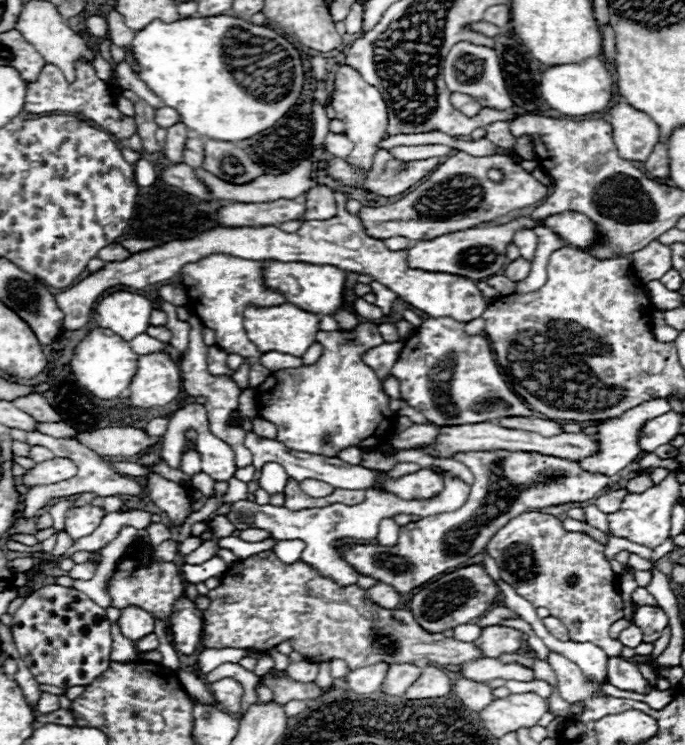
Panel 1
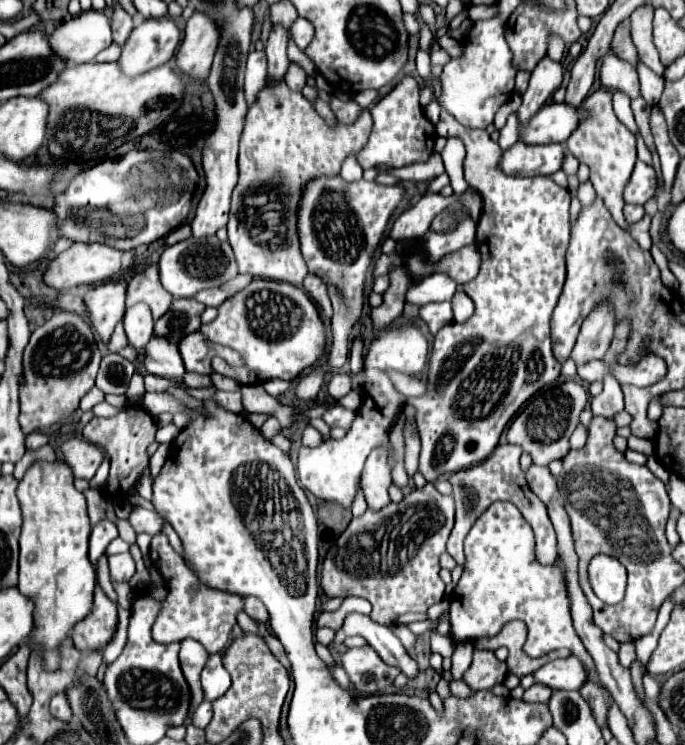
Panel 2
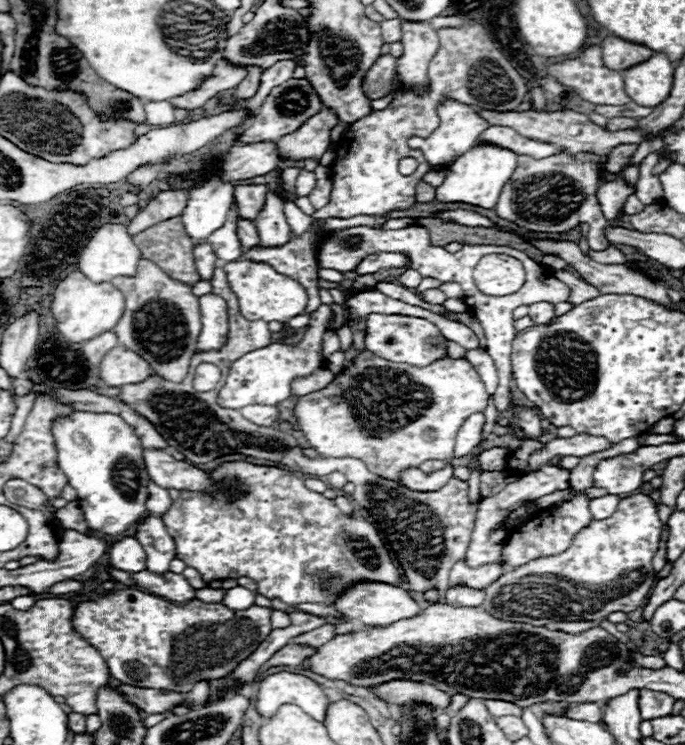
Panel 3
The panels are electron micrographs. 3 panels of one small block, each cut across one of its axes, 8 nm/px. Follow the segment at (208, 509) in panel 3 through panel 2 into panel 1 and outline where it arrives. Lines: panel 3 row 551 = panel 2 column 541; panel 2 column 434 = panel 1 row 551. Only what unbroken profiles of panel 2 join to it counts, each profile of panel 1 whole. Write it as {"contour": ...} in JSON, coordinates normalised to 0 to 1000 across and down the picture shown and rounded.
{"contour":[[[715,604],[715,607],[677,607],[663,612],[669,620],[680,623],[692,634],[692,650],[686,655],[683,674],[657,690],[639,690],[613,695],[584,709],[581,728],[575,733],[546,730],[496,730],[491,738],[502,754],[508,754],[523,770],[540,773],[552,781],[575,787],[581,797],[596,797],[634,773],[654,768],[657,762],[672,762],[689,746],[701,744],[721,711],[730,711],[745,695],[768,687],[771,682],[797,682],[826,674],[853,674],[870,668],[885,652],[888,639],[864,636],[847,628],[838,617],[806,615],[780,607],[745,607],[745,604]]]}

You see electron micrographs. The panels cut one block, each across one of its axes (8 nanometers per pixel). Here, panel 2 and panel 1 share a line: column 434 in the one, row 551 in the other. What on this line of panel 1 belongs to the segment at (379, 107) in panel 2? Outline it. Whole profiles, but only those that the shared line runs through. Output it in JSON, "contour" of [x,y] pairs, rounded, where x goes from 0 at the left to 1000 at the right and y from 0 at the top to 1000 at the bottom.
{"contour":[[[199,733],[169,760],[166,776],[164,776],[161,789],[158,789],[161,803],[164,803],[161,813],[166,813],[172,819],[178,819],[184,813],[207,813],[222,827],[231,827],[234,832],[245,832],[248,824],[251,824],[251,811],[269,797],[263,768],[251,754],[245,754],[245,757],[222,754],[219,762],[210,762],[207,754],[204,754],[204,744],[207,744],[207,738],[204,738],[204,733]]]}

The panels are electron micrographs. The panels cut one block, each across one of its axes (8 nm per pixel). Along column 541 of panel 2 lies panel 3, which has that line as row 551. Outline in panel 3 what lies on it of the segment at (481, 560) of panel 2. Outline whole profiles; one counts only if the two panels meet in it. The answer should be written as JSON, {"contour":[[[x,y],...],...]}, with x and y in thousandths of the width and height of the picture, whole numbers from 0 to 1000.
{"contour":[[[923,663],[908,668],[899,687],[885,698],[864,698],[835,725],[832,736],[812,746],[791,746],[774,752],[747,768],[733,770],[727,781],[709,789],[707,819],[739,835],[765,835],[782,840],[800,840],[803,835],[841,835],[841,832],[879,832],[893,821],[926,821],[934,816],[952,787],[958,784],[958,768],[952,749],[964,730],[969,703],[961,695],[961,677],[943,663]]]}

